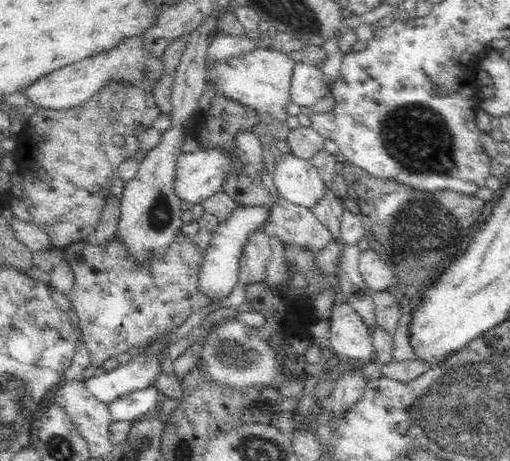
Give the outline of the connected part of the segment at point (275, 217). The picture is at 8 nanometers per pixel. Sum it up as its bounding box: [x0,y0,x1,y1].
[260,197,335,251]

